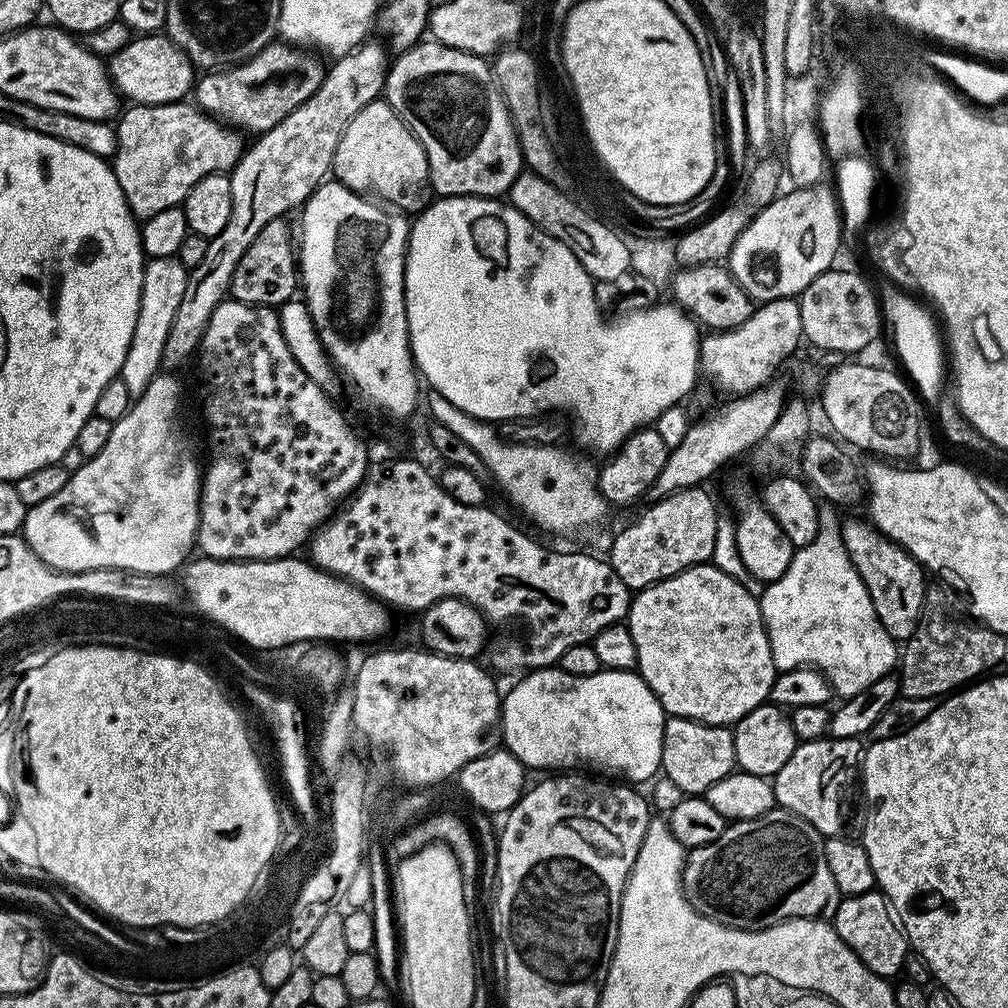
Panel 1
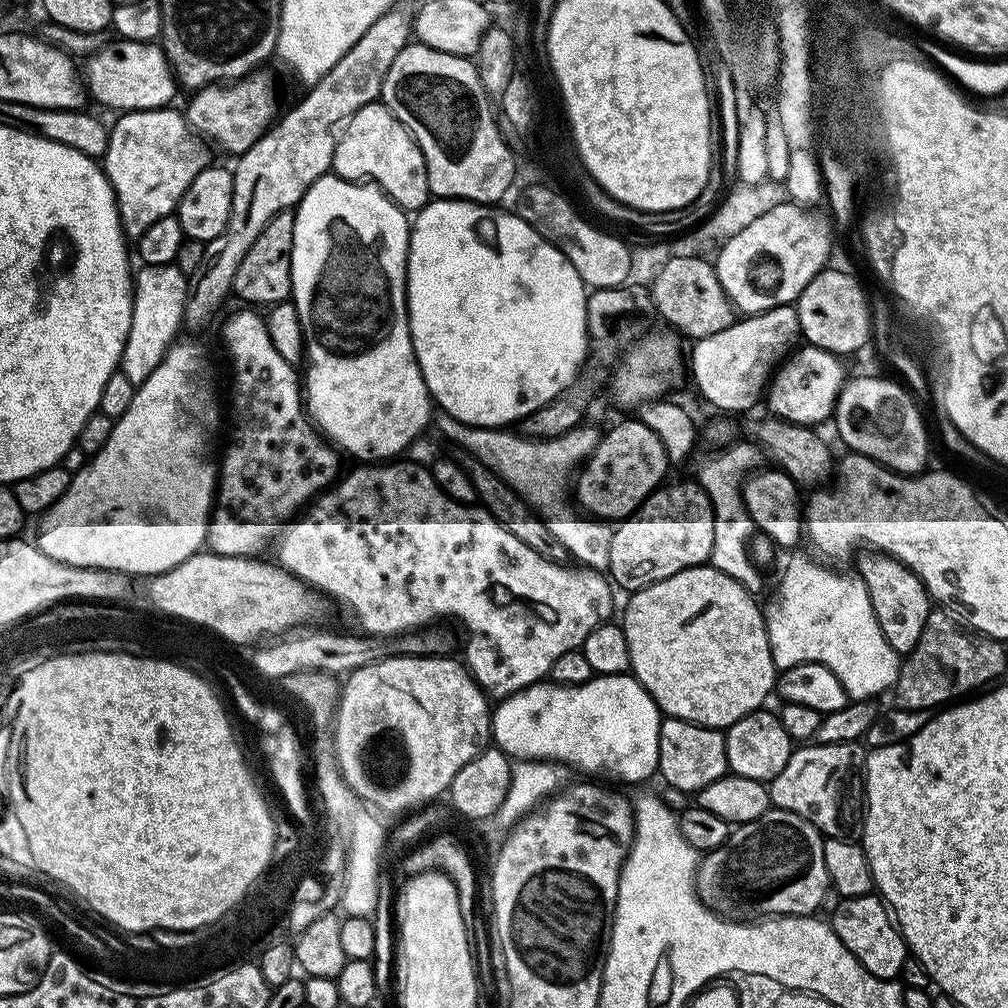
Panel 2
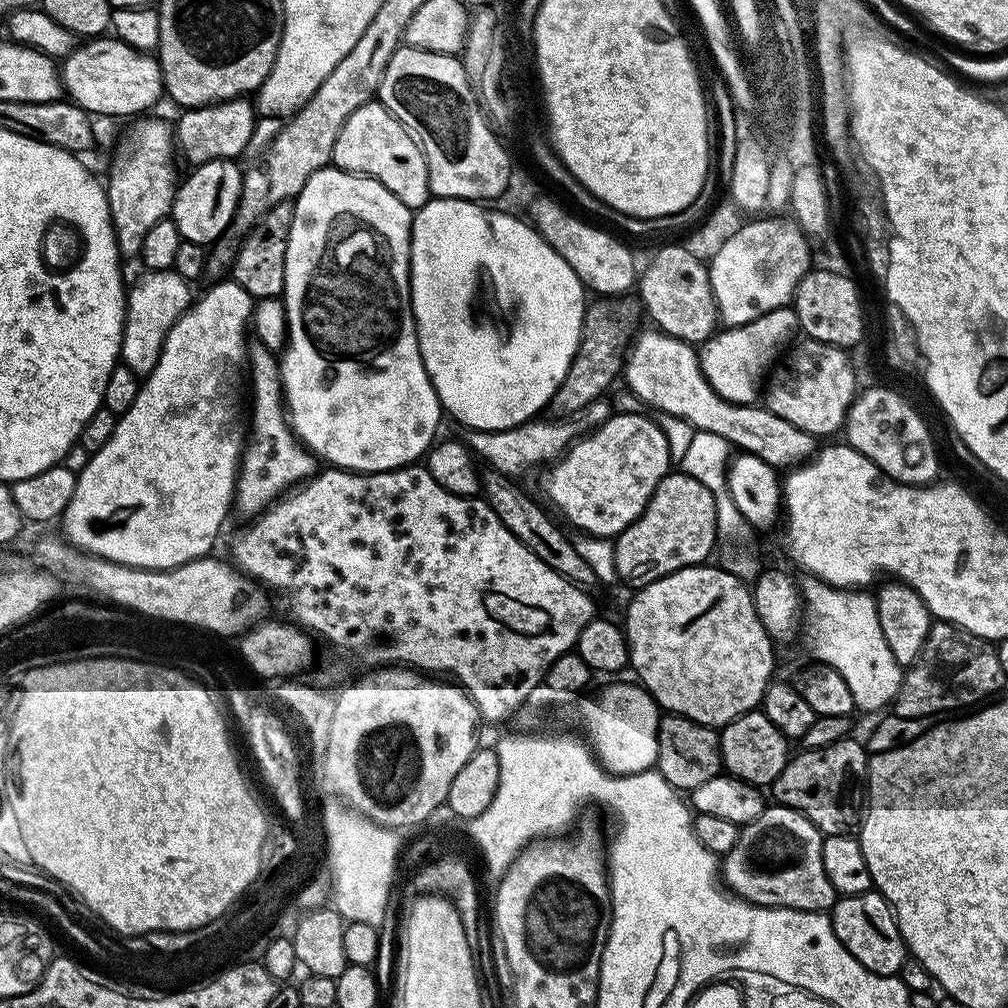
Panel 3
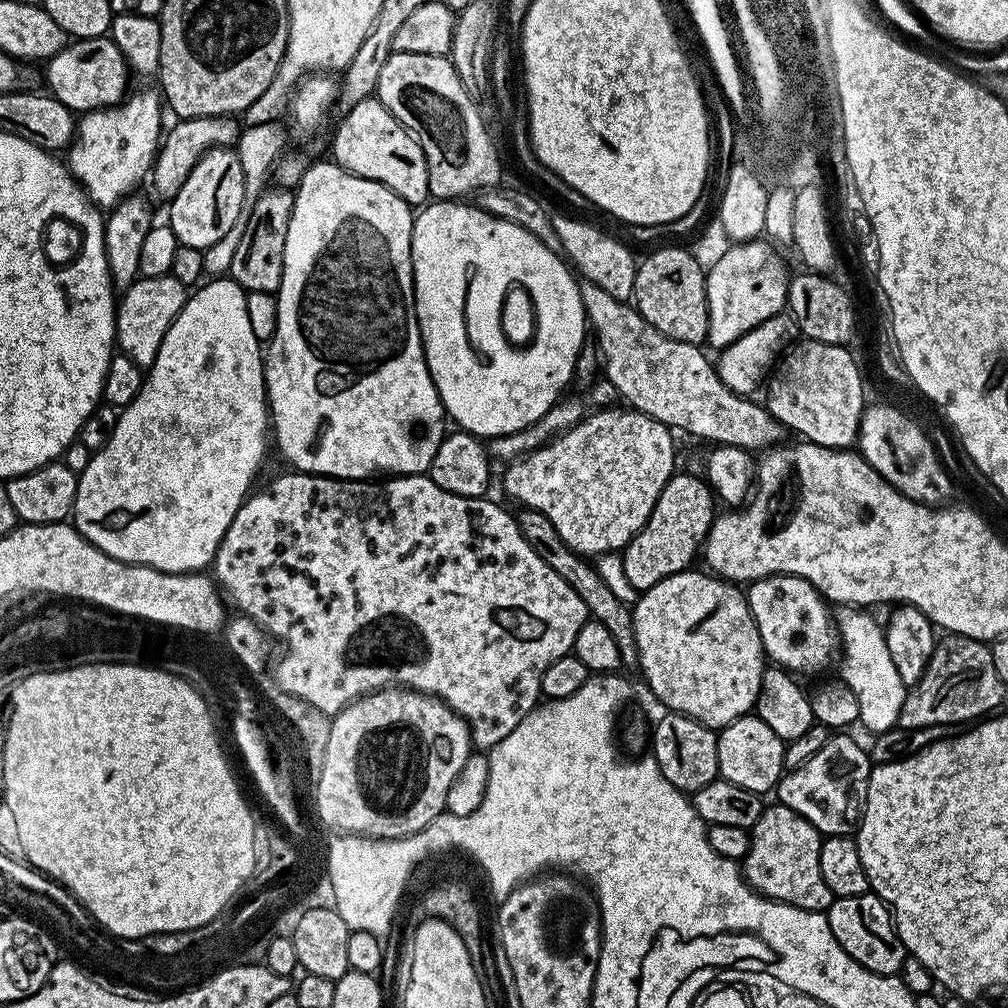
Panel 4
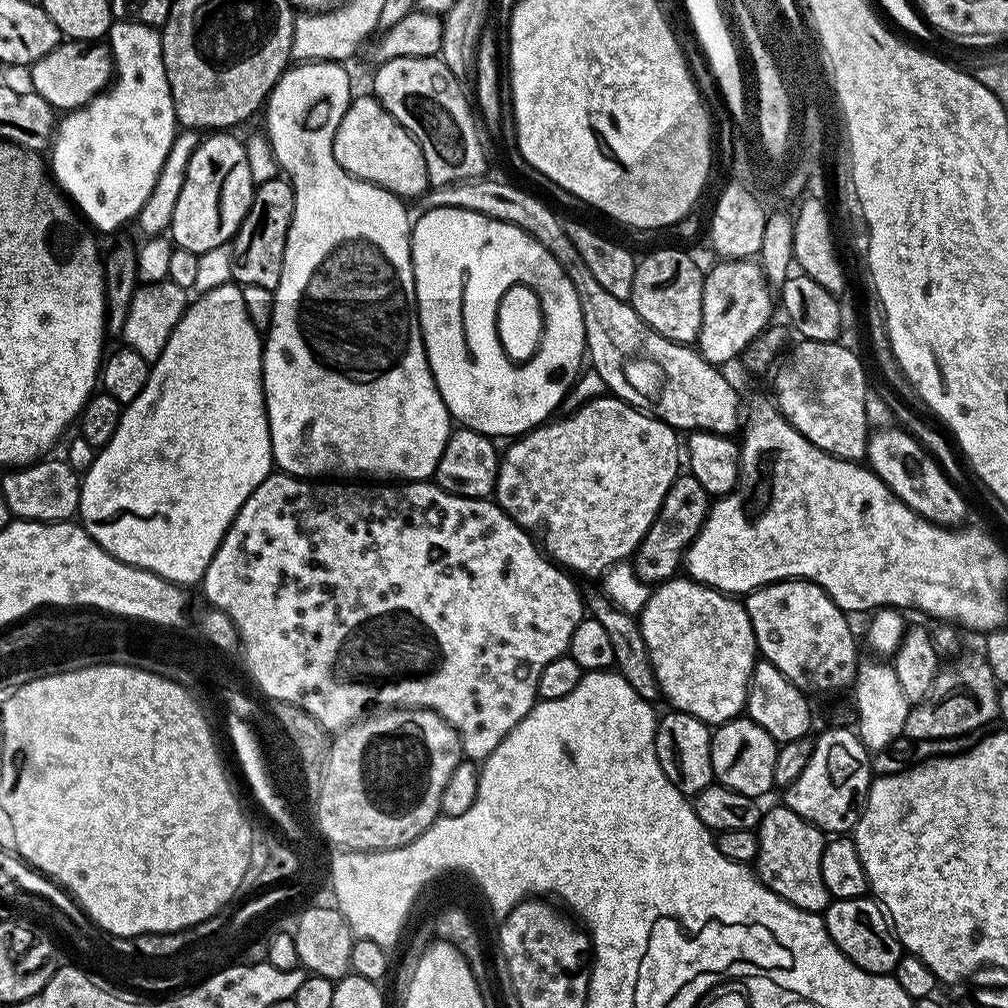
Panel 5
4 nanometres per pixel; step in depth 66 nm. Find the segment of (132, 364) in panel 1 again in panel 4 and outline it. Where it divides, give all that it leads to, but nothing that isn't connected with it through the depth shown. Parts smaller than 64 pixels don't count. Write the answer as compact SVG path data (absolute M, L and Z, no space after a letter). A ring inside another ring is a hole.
M140 276L128 288L123 289L116 309L116 344L123 355L128 356L139 368L152 367L154 358L166 338L166 330L178 318L190 292L178 278L167 276Z

